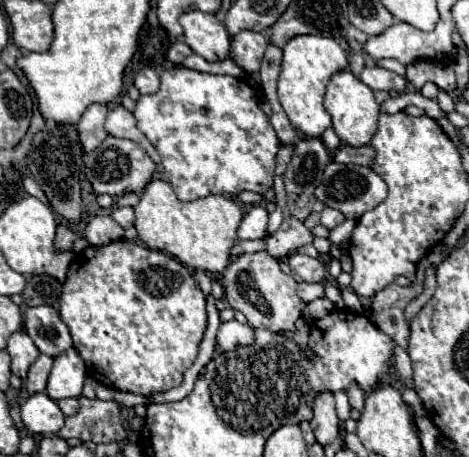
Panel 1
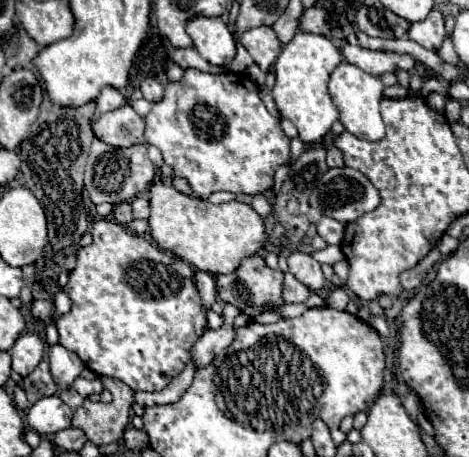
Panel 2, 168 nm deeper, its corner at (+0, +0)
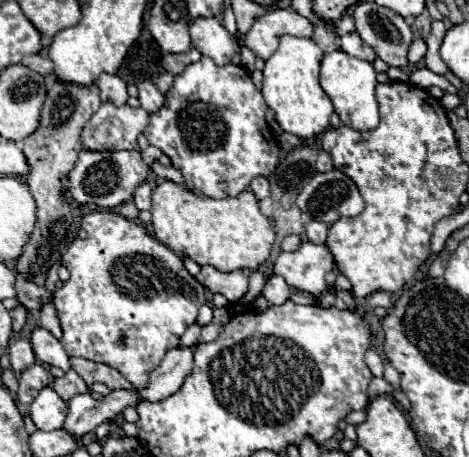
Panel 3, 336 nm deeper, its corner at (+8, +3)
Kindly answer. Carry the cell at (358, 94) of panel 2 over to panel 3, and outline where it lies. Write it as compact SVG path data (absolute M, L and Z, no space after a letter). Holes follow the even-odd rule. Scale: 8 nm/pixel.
M334 50L324 56L322 70L320 70L320 86L328 94L334 104L336 114L340 116L342 124L354 130L374 130L380 122L378 118L378 102L374 96L376 88L376 70L370 62L352 58L342 50Z

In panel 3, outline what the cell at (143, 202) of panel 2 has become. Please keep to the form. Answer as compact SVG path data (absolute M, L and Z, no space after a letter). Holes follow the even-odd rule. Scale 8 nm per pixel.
M144 182L142 186L136 188L134 204L138 210L150 210L150 194L152 194L152 186L148 182Z

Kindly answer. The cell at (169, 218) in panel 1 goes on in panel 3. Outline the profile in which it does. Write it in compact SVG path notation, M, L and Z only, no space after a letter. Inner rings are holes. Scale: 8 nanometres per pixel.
M164 180L156 186L152 192L152 228L154 236L168 248L172 248L178 256L188 256L200 266L214 266L220 272L232 272L232 270L256 270L260 264L264 264L270 256L270 248L274 242L274 230L272 222L260 214L258 202L250 190L240 192L236 198L224 198L214 200L206 196L196 196L192 190L186 190L170 180Z

